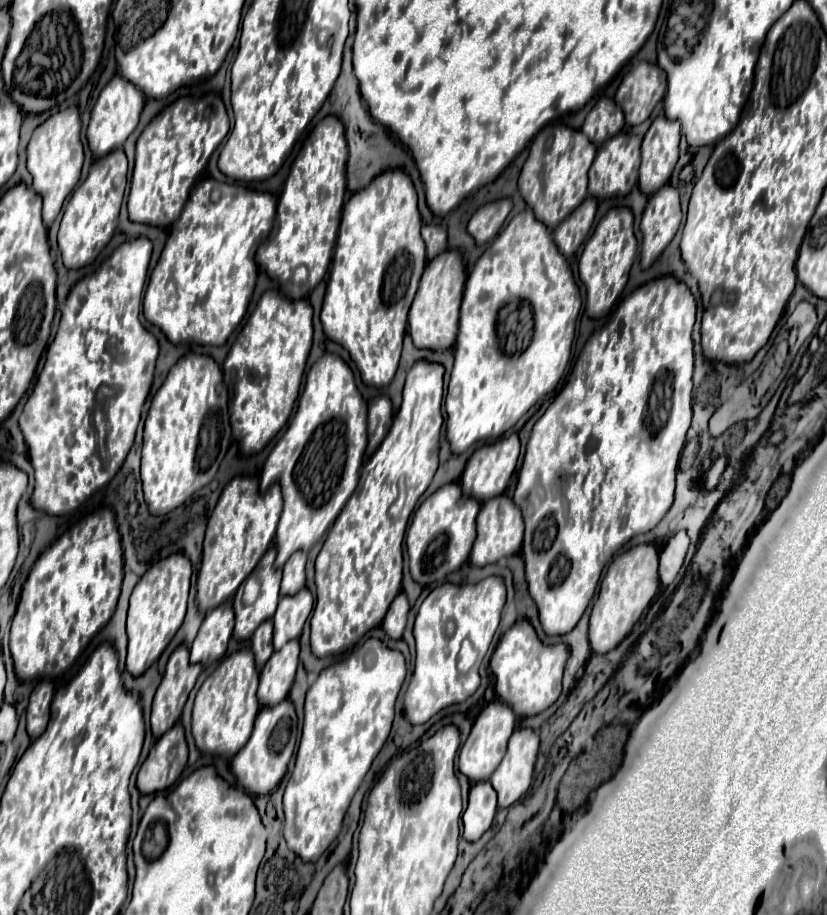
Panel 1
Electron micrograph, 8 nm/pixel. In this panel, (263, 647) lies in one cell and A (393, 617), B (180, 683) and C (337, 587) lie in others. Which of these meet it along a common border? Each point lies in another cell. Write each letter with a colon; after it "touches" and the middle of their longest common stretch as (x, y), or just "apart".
A: apart
B: apart
C: apart

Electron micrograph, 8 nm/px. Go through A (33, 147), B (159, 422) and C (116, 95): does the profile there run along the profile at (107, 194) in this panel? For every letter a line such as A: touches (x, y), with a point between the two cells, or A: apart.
A: touches (69, 195)
B: apart
C: touches (109, 153)

